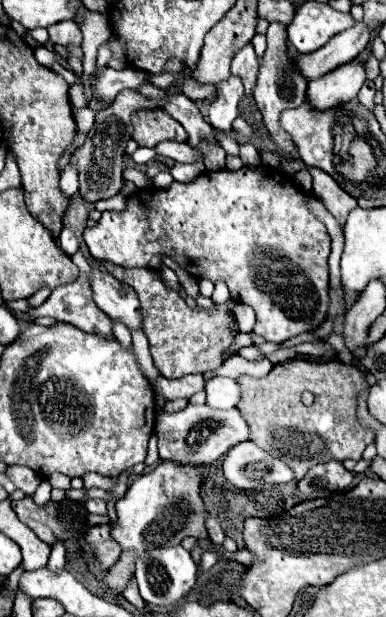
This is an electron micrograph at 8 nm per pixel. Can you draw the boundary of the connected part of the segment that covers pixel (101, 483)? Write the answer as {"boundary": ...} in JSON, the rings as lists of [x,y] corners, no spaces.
{"boundary":[[[88,472],[82,476],[84,488],[102,488],[102,490],[110,490],[112,484],[114,484],[114,478],[104,478],[96,472]]]}

